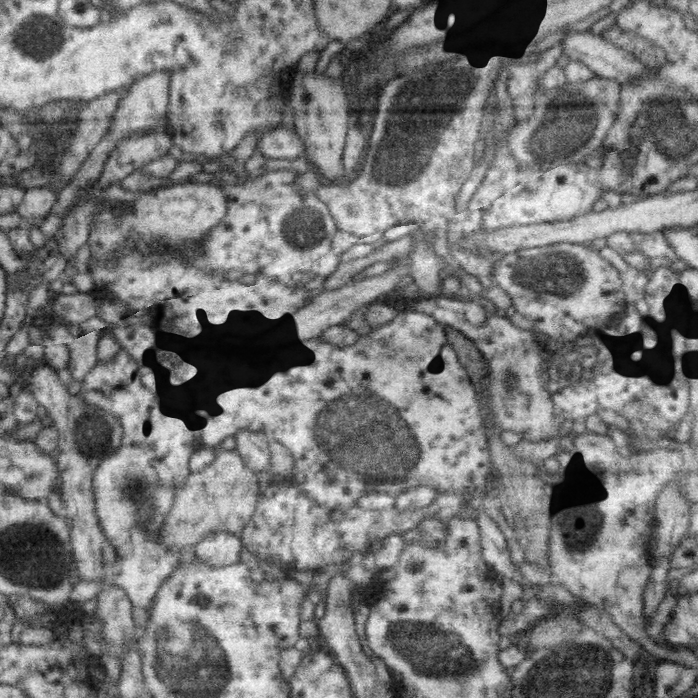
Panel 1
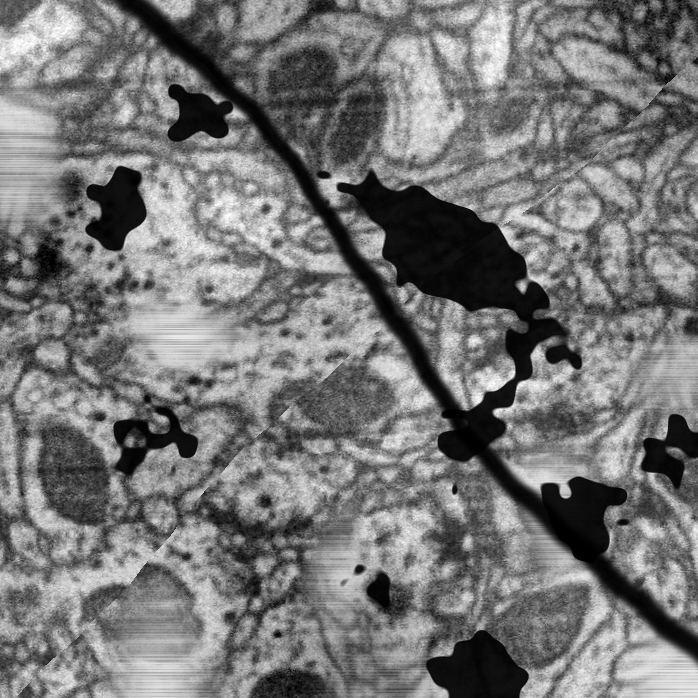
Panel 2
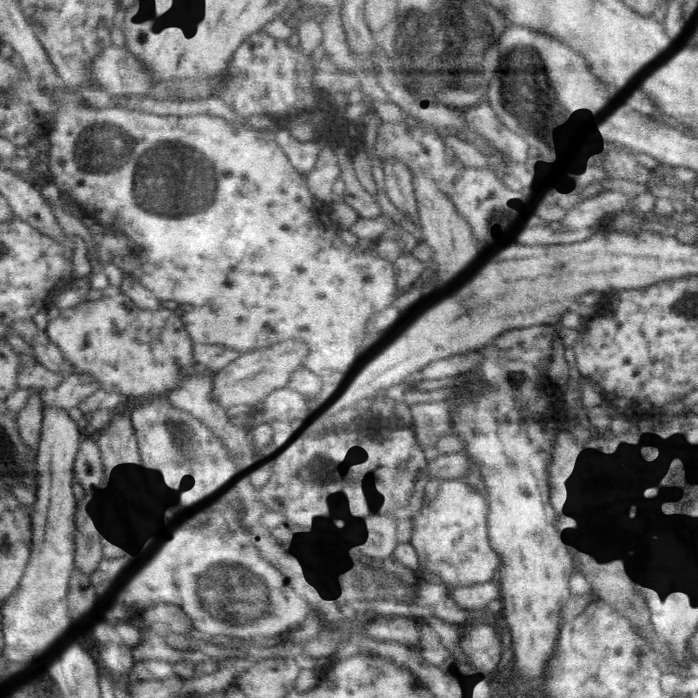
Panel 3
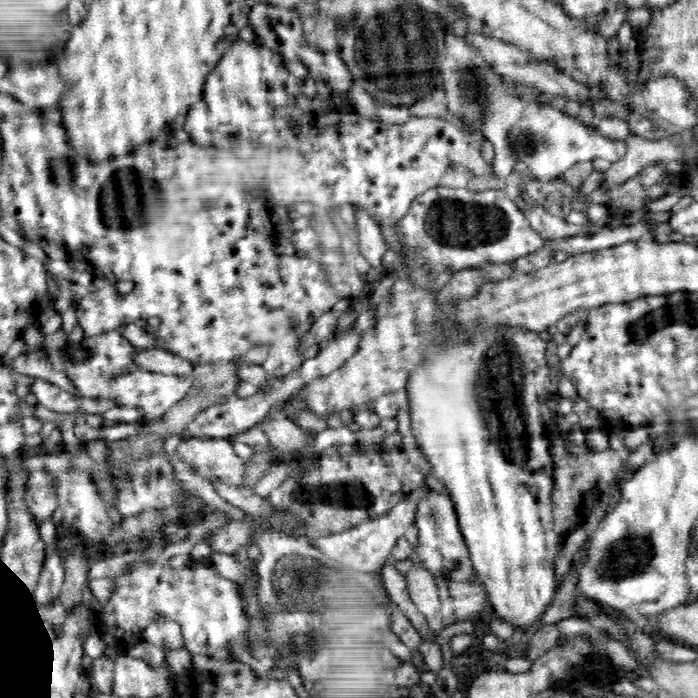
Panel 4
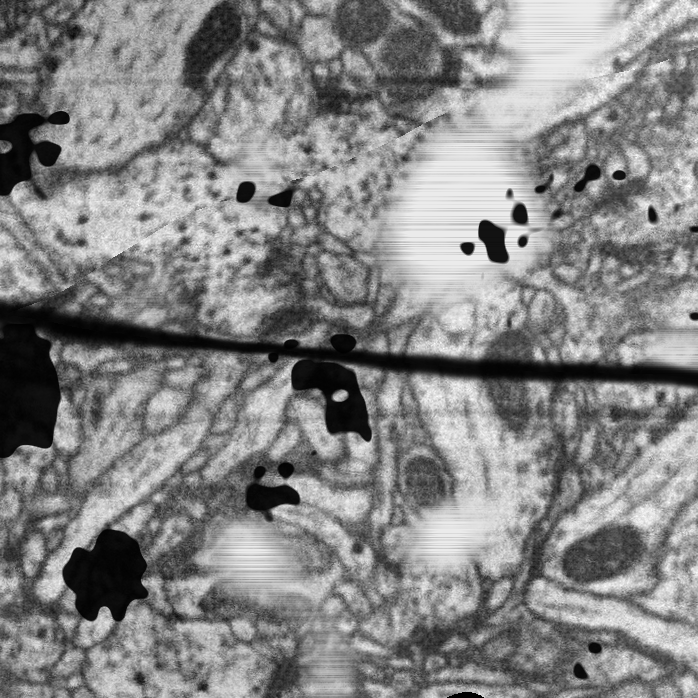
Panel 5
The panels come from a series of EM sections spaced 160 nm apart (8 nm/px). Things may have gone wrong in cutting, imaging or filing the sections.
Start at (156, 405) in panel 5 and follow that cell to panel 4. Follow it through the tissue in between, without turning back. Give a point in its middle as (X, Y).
(215, 458)

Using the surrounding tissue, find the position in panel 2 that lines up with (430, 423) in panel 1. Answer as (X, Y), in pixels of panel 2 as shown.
(403, 367)

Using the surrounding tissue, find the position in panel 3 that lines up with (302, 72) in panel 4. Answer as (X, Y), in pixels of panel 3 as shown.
(347, 63)

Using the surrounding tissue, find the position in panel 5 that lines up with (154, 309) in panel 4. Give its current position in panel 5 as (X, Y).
(166, 288)

